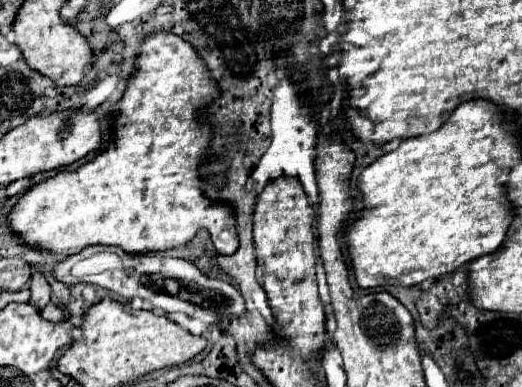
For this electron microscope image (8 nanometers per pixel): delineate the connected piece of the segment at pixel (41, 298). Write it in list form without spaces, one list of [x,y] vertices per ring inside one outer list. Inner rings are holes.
[[[34,271],[32,273],[30,291],[32,291],[30,305],[36,305],[38,309],[42,309],[50,301],[50,283],[46,281],[46,275],[42,271]]]

